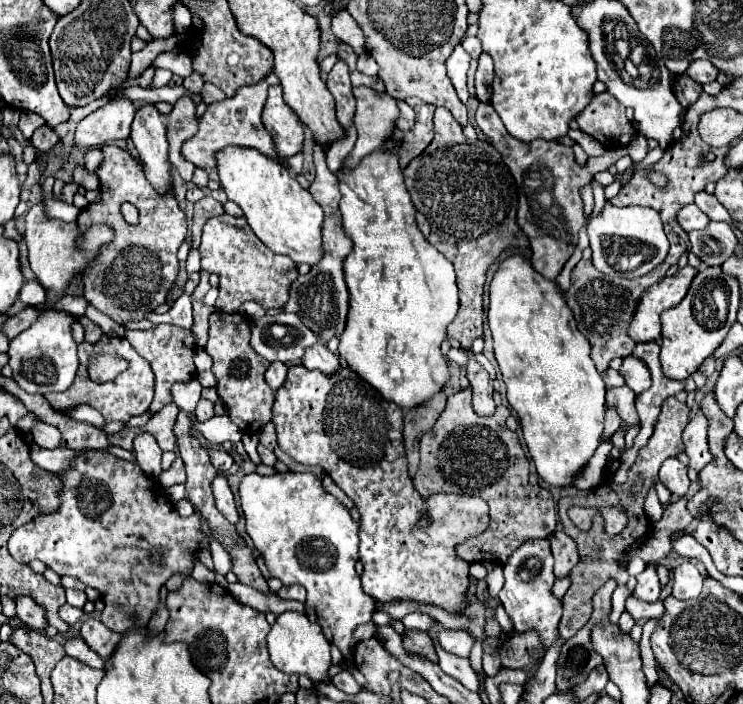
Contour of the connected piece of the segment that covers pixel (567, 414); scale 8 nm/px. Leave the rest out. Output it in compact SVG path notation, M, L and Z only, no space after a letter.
M523 254L505 258L493 274L489 286L489 328L495 342L495 360L507 386L507 400L519 414L523 438L545 484L571 486L573 476L587 464L599 446L605 414L605 384L595 370L589 340L577 330L573 312L565 306L565 294L555 280L541 278Z

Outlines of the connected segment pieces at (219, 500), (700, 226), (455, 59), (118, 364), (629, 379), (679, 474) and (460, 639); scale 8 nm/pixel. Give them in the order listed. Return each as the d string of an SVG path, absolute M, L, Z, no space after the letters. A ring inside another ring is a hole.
M217 476L213 480L213 496L215 496L215 506L217 510L231 522L231 524L237 524L239 520L239 512L237 512L237 506L235 506L235 496L233 496L233 490L229 486L229 482L221 476Z
M695 204L683 206L677 218L679 218L679 224L685 232L705 230L705 226L709 226L709 222L711 222L711 218L705 218L705 214L701 214L701 210Z
M455 46L453 54L447 58L447 76L451 78L461 102L467 102L469 92L467 92L467 70L469 70L469 54L465 54L463 46Z
M89 356L89 378L103 384L115 380L127 366L127 360L121 356Z
M627 356L627 358L623 360L623 366L621 366L619 372L623 374L625 384L627 384L636 395L647 390L647 388L651 386L651 374L649 374L649 368L645 366L645 362L641 362L641 358Z
M669 458L663 462L659 470L659 480L675 496L685 496L691 484L691 480L687 478L687 466L681 464L677 458Z
M445 630L445 632L439 634L439 644L449 654L469 658L473 638L471 638L471 634L467 630Z

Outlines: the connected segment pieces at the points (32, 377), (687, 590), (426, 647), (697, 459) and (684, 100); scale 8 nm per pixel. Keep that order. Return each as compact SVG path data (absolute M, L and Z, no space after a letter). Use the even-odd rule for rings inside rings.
M43 310L35 324L15 336L9 346L9 366L13 370L13 380L29 394L65 392L77 372L77 344L71 336L73 318L67 312Z
M683 562L677 568L673 568L673 596L679 600L697 598L703 586L703 576L697 570L695 564Z
M407 630L407 632L403 634L403 646L405 646L405 650L411 652L411 654L429 658L433 664L439 662L431 638L429 638L425 632L421 632L421 630Z
M697 410L683 432L689 466L695 470L701 470L713 458L707 448L707 428L709 428L709 420L705 418L705 414L701 410Z
M681 76L681 78L679 78L679 90L677 90L677 80L675 80L675 82L673 82L673 92L675 92L679 104L681 104L683 108L687 108L687 106L691 106L691 104L699 98L699 94L703 92L703 88L701 88L701 84L693 82L691 78Z

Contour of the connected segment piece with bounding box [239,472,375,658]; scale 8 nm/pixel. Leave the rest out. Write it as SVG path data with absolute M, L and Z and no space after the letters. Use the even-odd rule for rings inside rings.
M287 472L275 476L247 474L239 486L239 496L247 520L247 534L251 536L255 548L263 554L271 576L279 578L283 584L301 584L307 588L307 602L305 602L307 610L315 612L327 640L337 644L337 648L343 652L345 658L351 658L355 646L353 630L359 624L369 622L375 610L375 600L363 592L359 574L355 572L357 546L359 546L357 522L351 518L351 514L341 506L337 498L333 498L321 488L321 480L317 480L309 472ZM285 530L289 538L283 542Z

